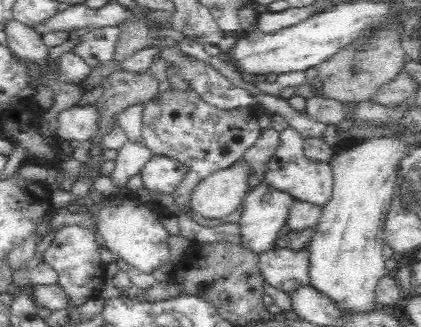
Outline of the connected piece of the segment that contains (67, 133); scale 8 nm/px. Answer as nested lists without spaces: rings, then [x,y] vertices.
[[[95,105],[72,106],[58,113],[56,137],[64,141],[88,141],[97,129]]]

